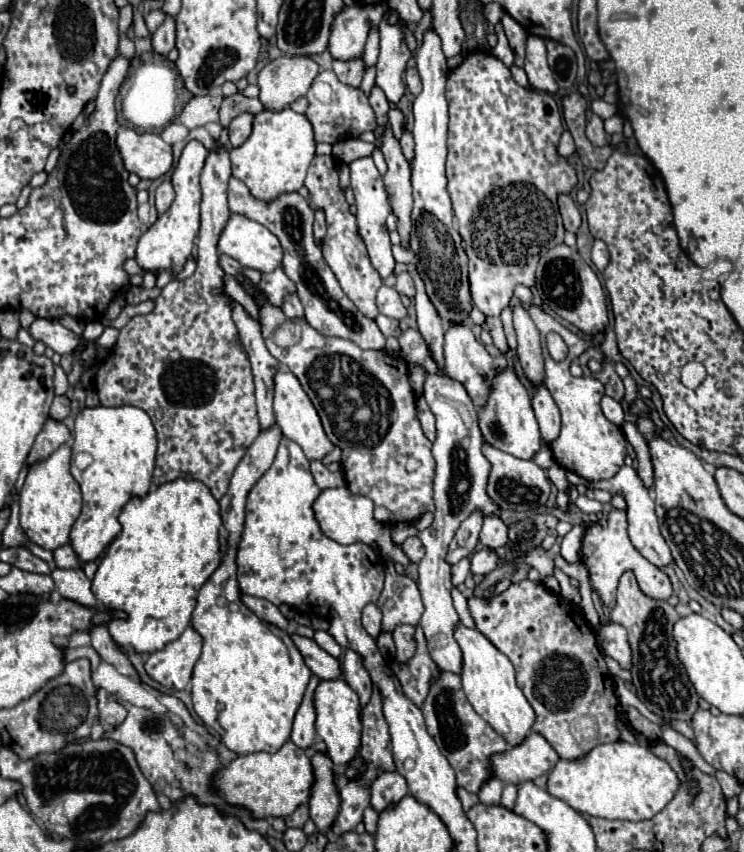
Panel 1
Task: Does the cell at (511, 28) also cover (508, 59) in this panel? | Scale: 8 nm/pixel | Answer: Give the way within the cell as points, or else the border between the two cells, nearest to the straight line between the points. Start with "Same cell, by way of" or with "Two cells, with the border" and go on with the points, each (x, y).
Two cells, with the border (501, 23), (504, 27), (504, 32), (508, 37), (508, 42), (510, 43), (512, 50), (514, 50), (515, 64)

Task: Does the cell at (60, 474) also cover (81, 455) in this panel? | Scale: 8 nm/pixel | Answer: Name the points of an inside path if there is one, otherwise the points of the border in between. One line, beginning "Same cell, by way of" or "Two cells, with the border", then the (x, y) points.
Two cells, with the border (70, 444), (72, 449), (70, 471), (76, 482), (80, 485), (83, 496), (81, 514), (72, 526), (70, 543)

